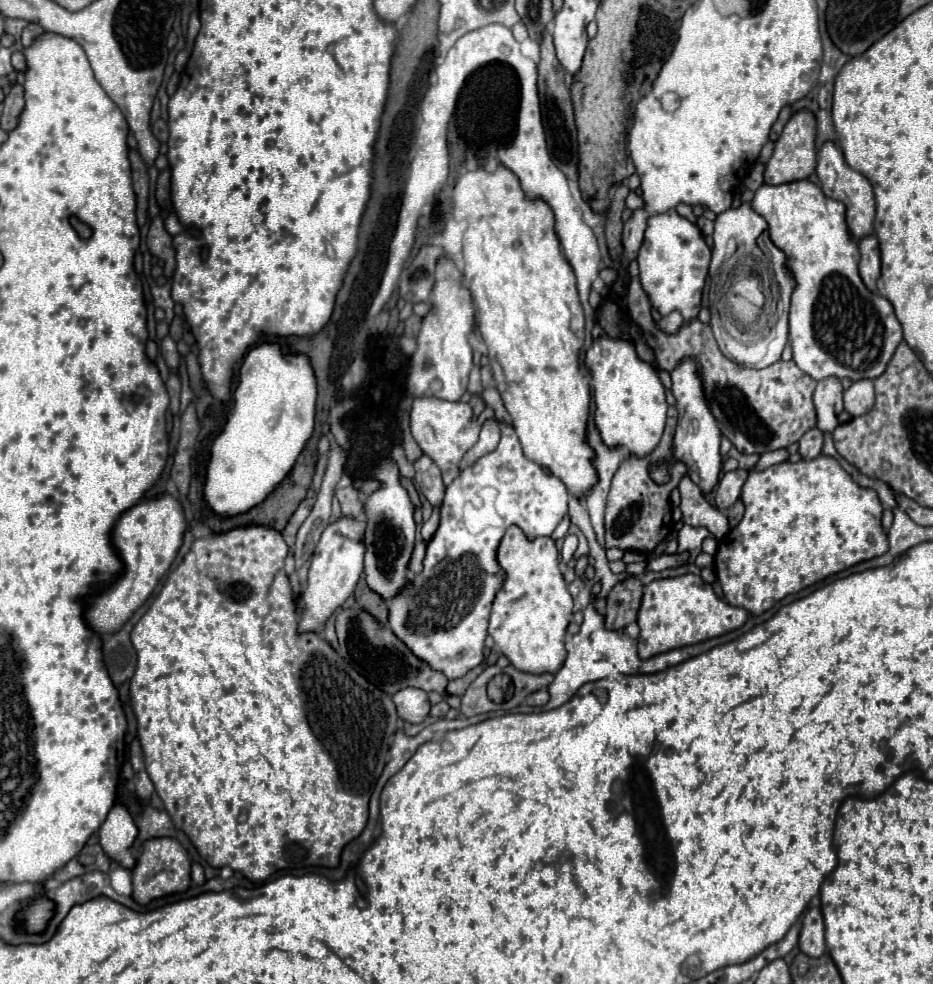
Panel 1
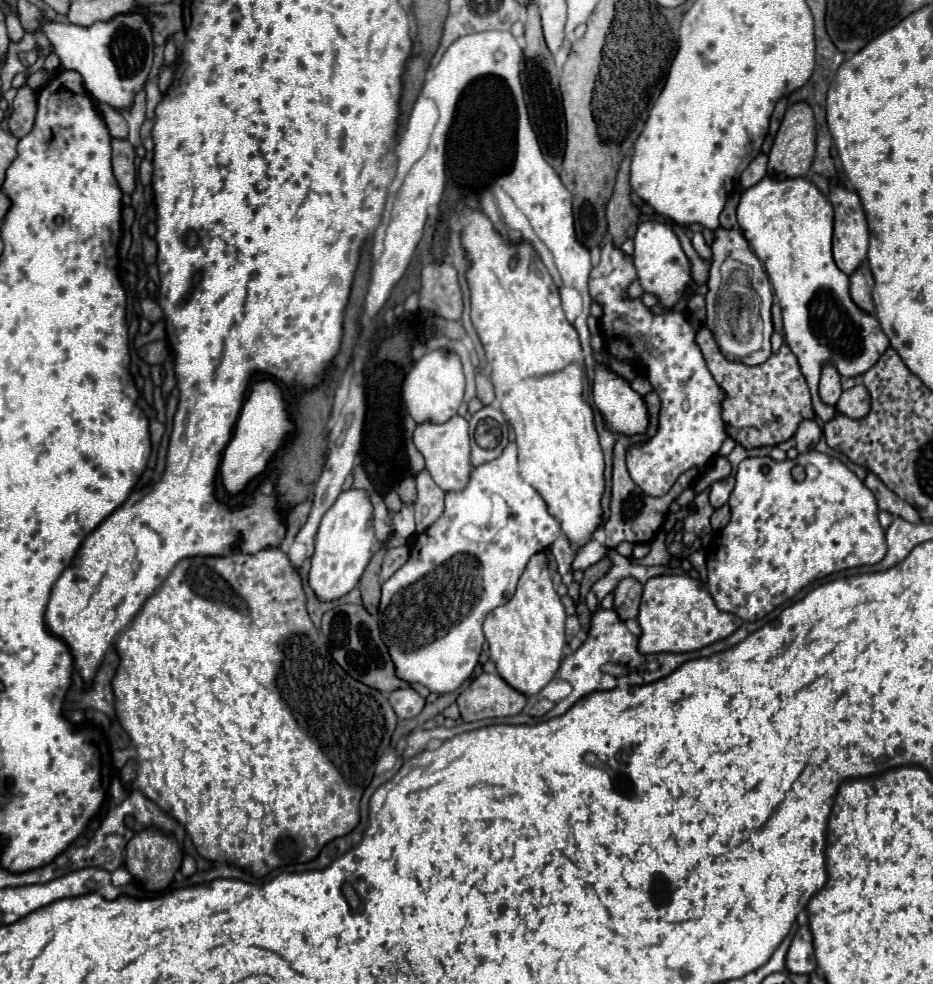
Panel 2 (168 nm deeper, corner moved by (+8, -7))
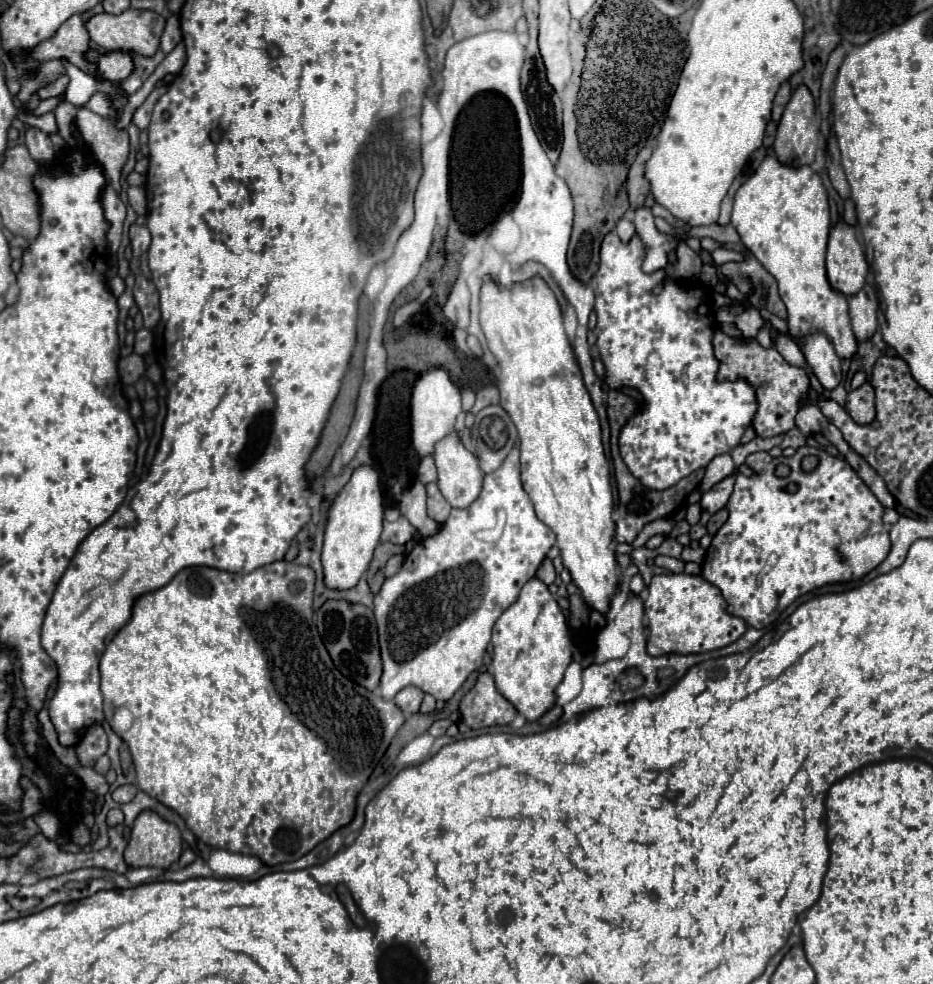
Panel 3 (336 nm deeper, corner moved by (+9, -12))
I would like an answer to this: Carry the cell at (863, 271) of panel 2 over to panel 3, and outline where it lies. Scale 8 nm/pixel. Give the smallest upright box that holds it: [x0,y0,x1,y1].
[849,288,877,342]

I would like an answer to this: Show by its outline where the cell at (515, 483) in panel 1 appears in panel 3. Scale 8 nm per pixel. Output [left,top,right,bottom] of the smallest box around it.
[373,448,555,702]

